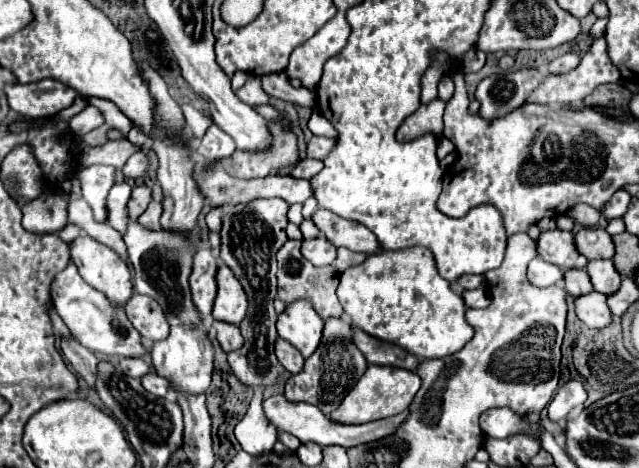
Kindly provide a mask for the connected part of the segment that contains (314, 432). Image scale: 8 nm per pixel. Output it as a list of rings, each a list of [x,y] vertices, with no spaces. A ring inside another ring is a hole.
[[[272,395],[262,405],[264,405],[264,413],[266,413],[268,421],[272,425],[276,425],[278,431],[288,431],[288,433],[296,435],[302,443],[312,441],[312,443],[322,445],[322,447],[326,447],[326,445],[342,445],[346,449],[362,445],[362,443],[372,443],[372,441],[378,441],[378,439],[384,439],[388,435],[392,435],[408,415],[408,411],[402,411],[402,413],[398,413],[394,417],[380,419],[380,421],[370,421],[370,423],[362,423],[362,425],[338,425],[328,415],[324,415],[318,407],[308,405],[308,403],[290,403],[290,401],[286,401],[284,395]]]

